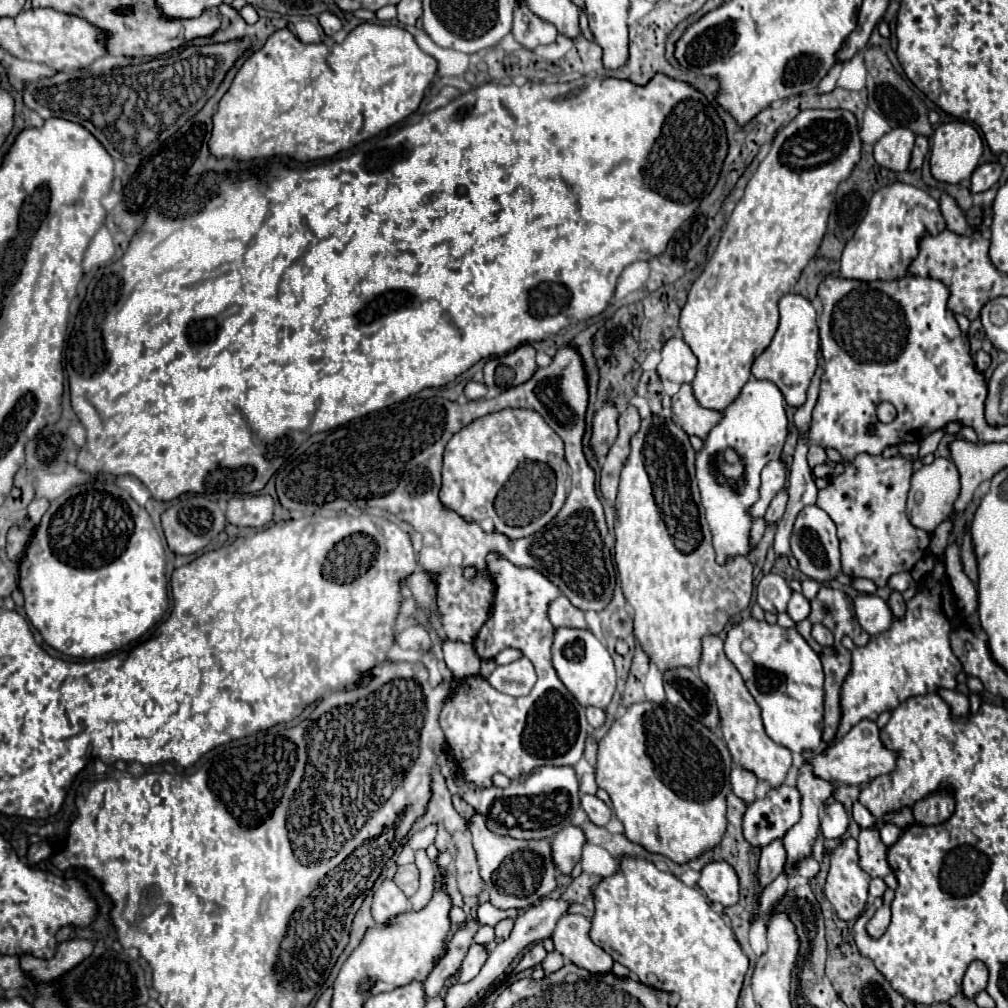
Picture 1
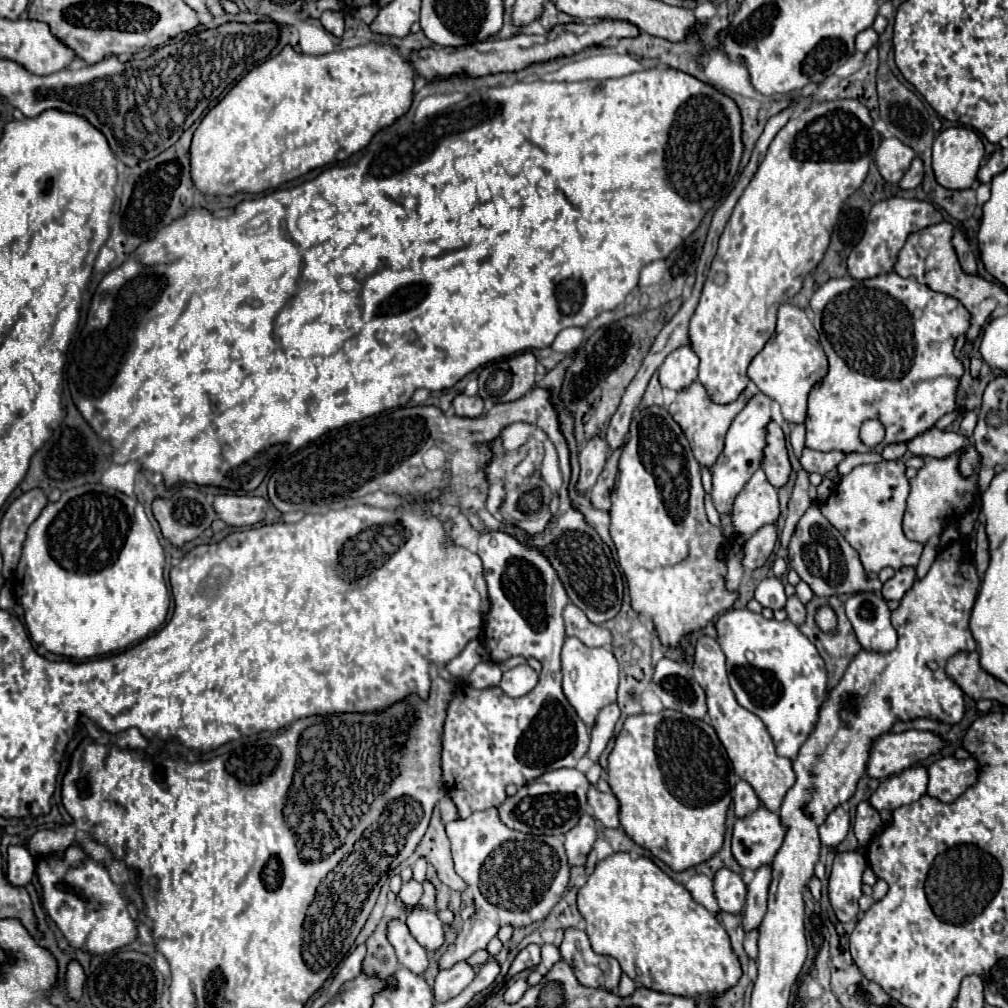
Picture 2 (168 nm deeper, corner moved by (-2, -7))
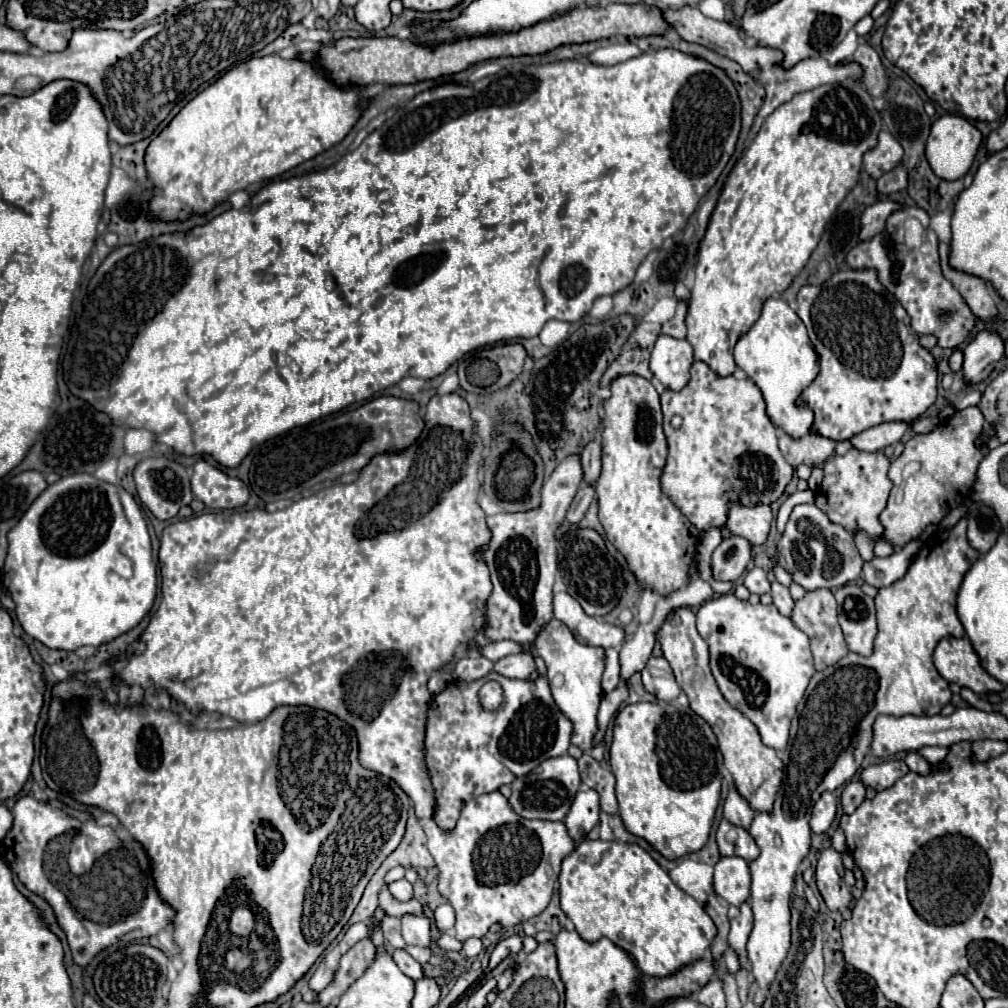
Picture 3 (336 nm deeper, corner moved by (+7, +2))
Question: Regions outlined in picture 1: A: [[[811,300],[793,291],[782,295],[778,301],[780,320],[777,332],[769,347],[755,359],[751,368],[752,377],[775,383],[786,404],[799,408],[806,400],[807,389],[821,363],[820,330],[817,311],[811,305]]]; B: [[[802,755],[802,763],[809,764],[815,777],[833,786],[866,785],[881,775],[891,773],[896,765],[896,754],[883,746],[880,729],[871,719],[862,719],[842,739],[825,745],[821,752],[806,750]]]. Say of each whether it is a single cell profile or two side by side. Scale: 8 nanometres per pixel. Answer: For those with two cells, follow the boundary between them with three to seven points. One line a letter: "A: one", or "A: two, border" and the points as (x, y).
A: one
B: one

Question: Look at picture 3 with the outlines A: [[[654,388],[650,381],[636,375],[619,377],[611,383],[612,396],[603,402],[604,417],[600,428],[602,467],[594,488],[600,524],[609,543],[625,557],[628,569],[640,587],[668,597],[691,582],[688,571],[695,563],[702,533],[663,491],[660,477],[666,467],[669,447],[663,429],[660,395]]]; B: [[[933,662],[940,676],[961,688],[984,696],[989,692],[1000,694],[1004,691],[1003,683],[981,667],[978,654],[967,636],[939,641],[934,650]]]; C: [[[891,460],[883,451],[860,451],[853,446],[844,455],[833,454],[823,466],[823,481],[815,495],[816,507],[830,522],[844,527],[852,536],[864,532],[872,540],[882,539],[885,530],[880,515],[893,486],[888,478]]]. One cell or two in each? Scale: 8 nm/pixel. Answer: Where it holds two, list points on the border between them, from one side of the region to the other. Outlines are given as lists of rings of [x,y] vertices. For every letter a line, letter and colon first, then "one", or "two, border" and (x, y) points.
A: one
B: one
C: one

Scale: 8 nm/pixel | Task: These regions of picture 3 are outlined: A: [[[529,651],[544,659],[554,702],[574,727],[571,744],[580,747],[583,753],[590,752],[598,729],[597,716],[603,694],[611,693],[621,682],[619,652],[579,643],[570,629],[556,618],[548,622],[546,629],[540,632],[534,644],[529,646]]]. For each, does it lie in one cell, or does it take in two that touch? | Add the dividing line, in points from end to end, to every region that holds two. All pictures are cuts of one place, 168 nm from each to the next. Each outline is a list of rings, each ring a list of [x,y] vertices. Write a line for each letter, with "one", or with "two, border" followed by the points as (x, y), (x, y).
A: two, border (607, 650), (605, 652), (604, 670), (600, 684), (603, 693)

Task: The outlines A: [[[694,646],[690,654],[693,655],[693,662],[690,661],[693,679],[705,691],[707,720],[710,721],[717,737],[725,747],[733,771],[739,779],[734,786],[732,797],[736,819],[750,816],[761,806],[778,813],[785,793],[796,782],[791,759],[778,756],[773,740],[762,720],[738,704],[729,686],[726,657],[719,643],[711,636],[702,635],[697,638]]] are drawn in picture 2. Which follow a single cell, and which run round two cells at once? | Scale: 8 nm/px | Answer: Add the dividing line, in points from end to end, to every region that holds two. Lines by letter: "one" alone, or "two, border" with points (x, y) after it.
A: two, border (739, 780), (743, 779), (750, 786), (762, 805)

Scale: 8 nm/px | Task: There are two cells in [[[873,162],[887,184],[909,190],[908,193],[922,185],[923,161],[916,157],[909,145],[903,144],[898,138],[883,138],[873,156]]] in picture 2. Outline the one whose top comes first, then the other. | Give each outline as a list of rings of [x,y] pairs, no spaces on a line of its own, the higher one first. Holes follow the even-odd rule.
[[[890,136],[882,139],[880,148],[873,156],[873,162],[881,173],[883,181],[897,187],[915,158],[916,154],[909,145]]]
[[[916,157],[911,161],[911,166],[905,172],[903,178],[898,182],[897,188],[903,188],[903,190],[909,190],[911,193],[914,189],[922,185],[924,178],[924,165],[920,158]]]

